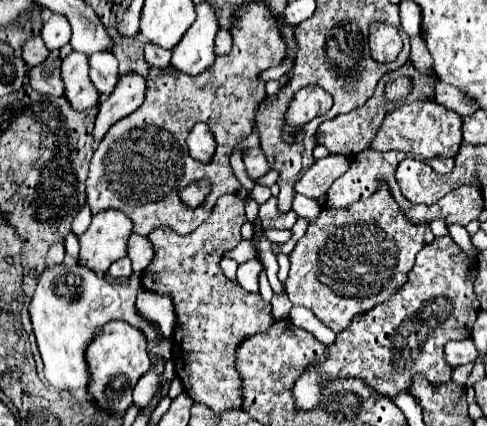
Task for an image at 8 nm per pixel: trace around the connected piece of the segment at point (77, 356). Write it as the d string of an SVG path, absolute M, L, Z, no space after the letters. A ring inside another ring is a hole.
M67 266L47 268L37 284L33 294L29 314L33 322L33 332L37 338L37 346L45 364L45 378L57 390L77 390L89 388L91 372L87 368L85 350L93 342L95 334L103 328L103 324L111 320L127 320L135 328L143 330L149 344L151 360L155 356L163 356L165 360L171 358L171 340L157 340L157 332L137 316L135 312L135 294L141 288L141 278L133 274L129 278L129 286L111 284L103 276L97 276L93 270L85 266L75 266L69 270Z

